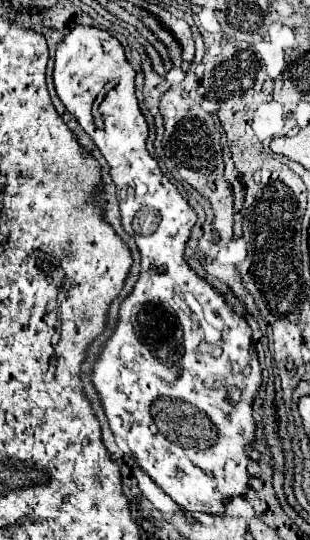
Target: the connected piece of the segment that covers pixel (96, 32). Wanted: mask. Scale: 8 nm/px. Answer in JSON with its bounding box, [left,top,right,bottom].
[53,25,261,515]

